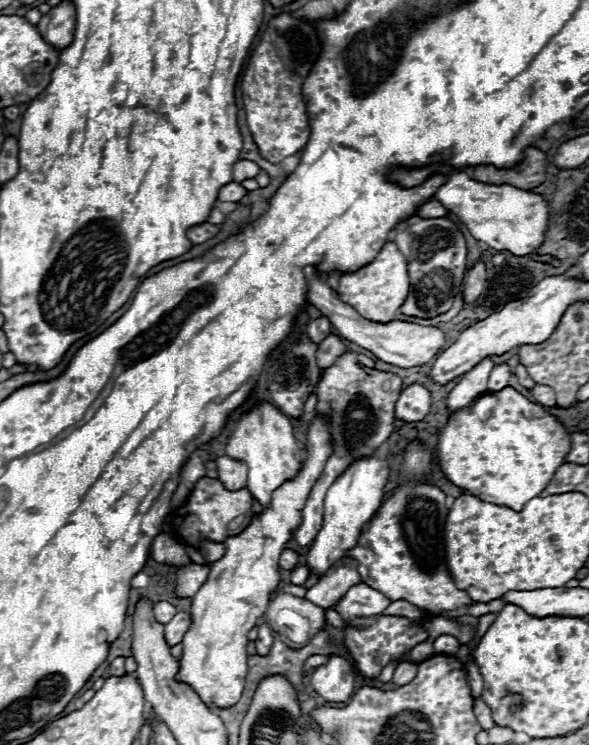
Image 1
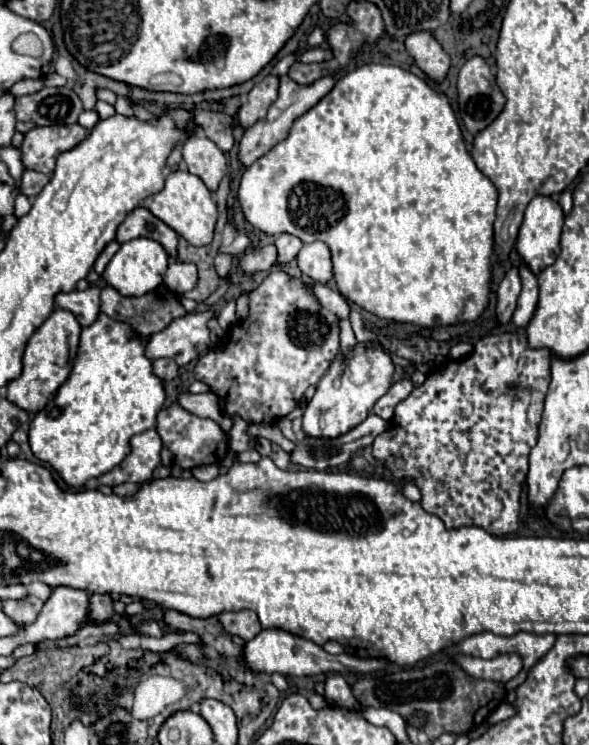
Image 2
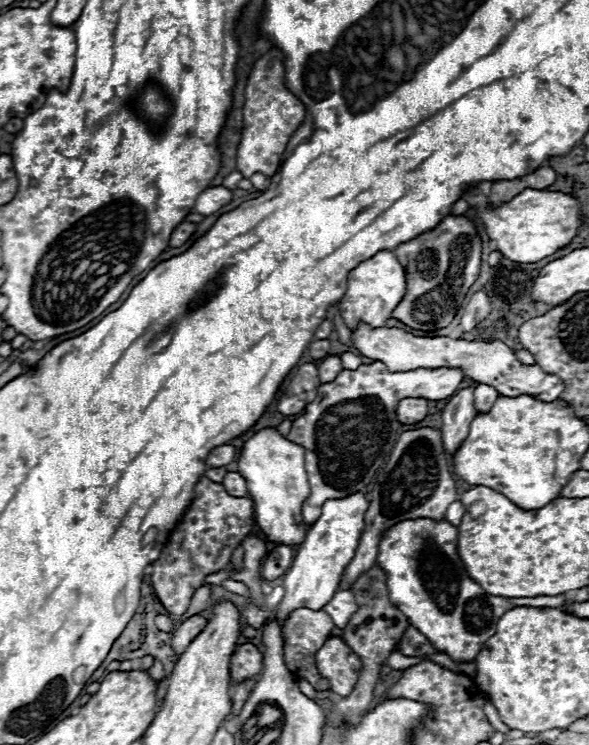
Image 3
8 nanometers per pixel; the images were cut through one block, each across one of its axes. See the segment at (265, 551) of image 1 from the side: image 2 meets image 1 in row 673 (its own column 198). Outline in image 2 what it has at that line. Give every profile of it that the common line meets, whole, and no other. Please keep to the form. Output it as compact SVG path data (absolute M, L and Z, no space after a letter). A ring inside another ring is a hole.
M182 170L170 172L164 190L146 198L142 206L148 208L156 218L166 222L172 230L176 230L192 246L208 246L214 238L214 226L218 218L216 202L212 200L212 192L204 186L204 182L190 172L182 172Z

